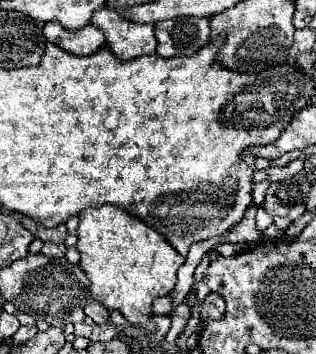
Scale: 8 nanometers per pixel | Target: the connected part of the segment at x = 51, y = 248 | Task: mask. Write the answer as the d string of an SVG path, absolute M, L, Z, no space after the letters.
M45 243L41 253L51 259L61 259L65 255L65 245L63 243Z

